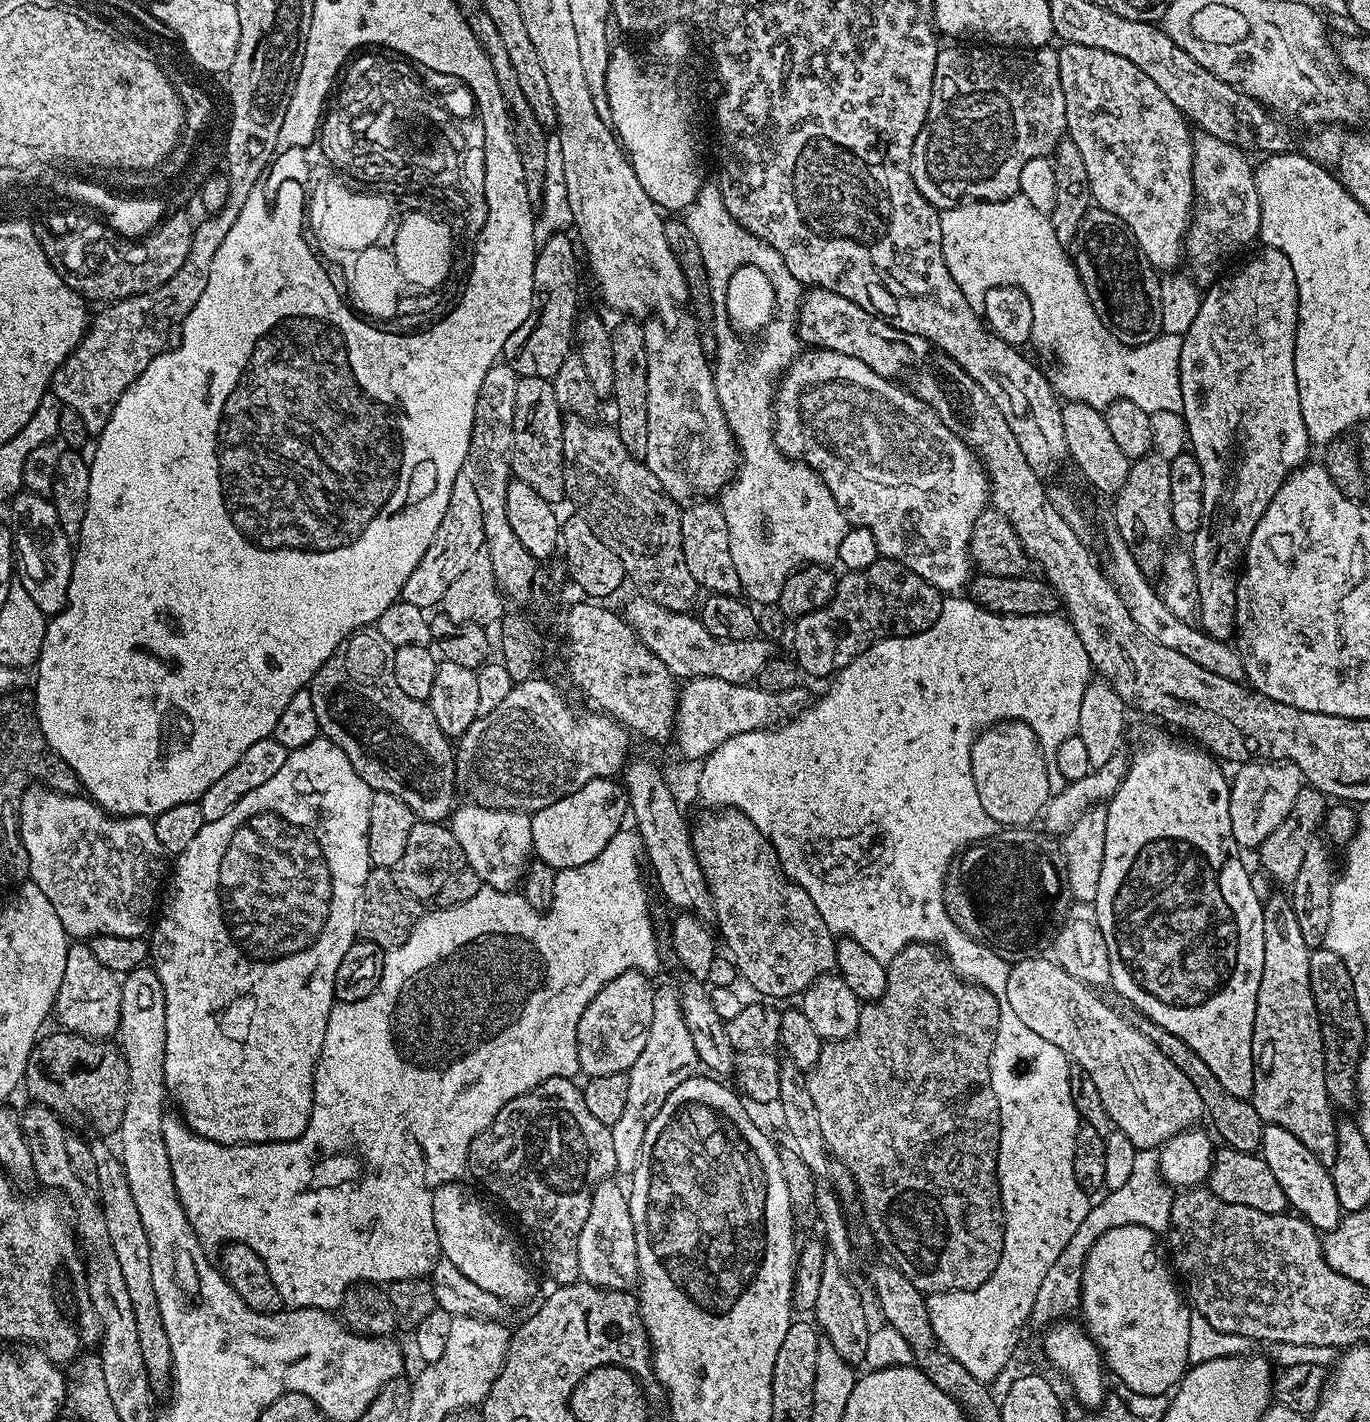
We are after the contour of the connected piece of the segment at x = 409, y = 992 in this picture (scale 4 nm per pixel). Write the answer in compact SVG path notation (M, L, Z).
M621 830L616 832L614 838L610 838L610 842L606 842L606 850L602 850L602 854L598 854L598 858L594 858L582 866L562 868L557 871L554 878L554 898L552 899L552 904L547 908L546 914L542 914L539 908L532 908L528 899L519 891L509 890L503 892L491 886L481 886L478 894L474 894L474 898L470 898L470 902L462 902L458 906L450 906L449 908L436 908L432 910L429 916L428 913L421 915L420 921L416 923L414 930L410 934L410 938L406 938L406 942L402 942L402 946L391 949L385 955L382 978L378 982L376 992L370 994L370 998L362 998L358 1002L350 1002L345 1005L336 1002L331 1005L330 1022L326 1022L326 1038L320 1040L322 1054L318 1058L317 1066L314 1070L312 1119L309 1120L304 1135L299 1136L297 1140L284 1140L282 1142L274 1142L273 1144L219 1144L213 1140L207 1140L193 1134L186 1126L179 1126L180 1128L169 1127L165 1131L164 1141L166 1142L166 1154L170 1158L172 1181L176 1187L178 1198L184 1207L184 1213L188 1216L190 1226L196 1231L196 1237L208 1246L216 1243L219 1245L221 1242L231 1242L233 1244L247 1242L250 1250L254 1250L254 1254L258 1254L258 1258L262 1258L262 1262L266 1262L266 1270L272 1272L274 1286L280 1288L285 1305L288 1306L338 1306L344 1300L344 1290L349 1285L361 1282L381 1285L383 1282L391 1282L393 1280L414 1280L417 1279L417 1276L422 1278L427 1277L431 1273L434 1263L432 1248L434 1252L434 1244L438 1240L438 1234L432 1230L432 1194L440 1189L441 1184L449 1183L450 1178L460 1178L463 1177L460 1175L465 1175L466 1154L470 1150L472 1137L477 1136L481 1128L488 1127L490 1121L496 1117L496 1112L502 1110L502 1106L506 1102L510 1102L512 1097L529 1095L531 1089L538 1087L540 1084L547 1084L550 1078L558 1078L559 1076L572 1078L580 1072L576 1027L586 1010L586 1006L590 1006L594 994L598 994L598 990L602 990L602 986L606 986L606 982L618 978L618 974L626 974L627 972L653 974L652 972L659 970L660 948L656 945L656 932L652 929L652 912L648 909L648 892L644 889L643 878L640 877L641 856L642 845L635 831L629 830L627 832L627 830Z

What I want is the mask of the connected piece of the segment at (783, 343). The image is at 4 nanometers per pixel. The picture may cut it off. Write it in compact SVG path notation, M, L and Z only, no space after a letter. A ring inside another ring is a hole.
M701 183L699 194L696 195L694 202L683 213L682 219L686 226L690 228L690 233L697 240L698 249L702 254L702 262L705 263L706 274L709 276L710 294L714 305L722 306L724 304L726 286L732 284L738 274L742 273L744 266L751 266L754 270L766 274L774 282L776 292L780 294L780 314L778 314L778 320L774 322L776 326L768 326L766 334L762 332L764 338L762 338L761 344L758 344L758 346L746 346L747 355L752 357L753 361L744 360L741 362L740 368L744 373L741 376L736 372L717 371L715 373L716 393L720 396L720 405L728 419L732 437L736 439L738 454L746 454L746 464L748 466L741 468L744 471L744 476L742 476L742 482L738 483L752 484L752 488L748 488L748 492L750 492L750 498L754 500L754 508L750 508L746 498L738 496L738 502L736 502L736 496L731 494L732 509L726 515L726 518L728 533L730 534L730 550L734 550L734 555L732 555L734 558L734 570L738 570L738 582L743 595L749 601L760 606L763 604L775 604L782 592L782 586L786 582L787 576L800 568L801 565L819 564L828 566L836 560L838 546L842 546L842 538L846 538L850 527L848 520L844 517L844 512L838 506L838 502L834 502L834 494L830 494L830 490L826 490L826 482L822 482L820 475L810 466L803 464L801 460L790 460L778 450L776 439L772 433L774 427L774 380L771 380L766 373L759 372L756 369L756 364L760 368L772 368L775 364L780 363L780 365L783 365L789 359L788 352L797 351L796 353L799 353L801 351L802 344L796 335L796 318L798 305L802 299L802 285L794 278L794 274L790 274L790 270L786 270L786 266L780 263L775 252L765 250L763 247L760 247L761 249L756 248L758 246L756 236L745 225L737 224L735 218L730 214L730 210L726 210L719 183ZM768 488L776 488L776 504L786 504L788 506L788 502L790 502L790 518L772 518L774 510L770 506L766 508L766 504L762 506L762 494L770 498ZM762 516L770 516L770 520L774 524L766 532L758 532Z

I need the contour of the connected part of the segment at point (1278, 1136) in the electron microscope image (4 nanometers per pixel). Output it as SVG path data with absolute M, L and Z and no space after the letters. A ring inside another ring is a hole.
M1271 1126L1264 1129L1259 1155L1263 1156L1266 1166L1270 1166L1274 1178L1278 1178L1278 1186L1282 1186L1282 1194L1286 1194L1288 1207L1295 1215L1301 1216L1321 1234L1332 1232L1334 1226L1338 1226L1342 1211L1329 1165L1310 1154L1310 1150L1306 1150L1306 1146L1302 1146L1302 1142L1290 1134L1290 1130Z

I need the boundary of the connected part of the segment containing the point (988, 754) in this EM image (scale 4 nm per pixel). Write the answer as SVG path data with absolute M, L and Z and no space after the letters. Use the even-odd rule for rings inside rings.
M1001 720L984 729L972 744L972 786L982 802L982 810L996 826L1028 826L1043 813L1048 803L1046 753L1040 749L1038 738L1028 724L1020 720Z

